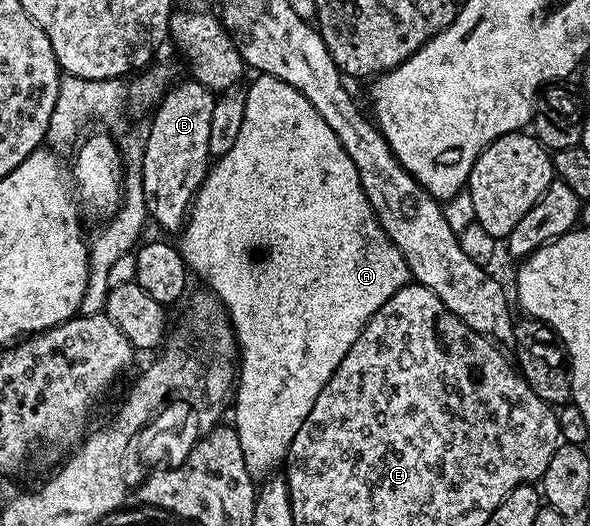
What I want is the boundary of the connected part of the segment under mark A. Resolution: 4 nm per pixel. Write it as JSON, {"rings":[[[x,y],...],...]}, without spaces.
{"rings":[[[258,74],[253,78],[255,80],[251,82],[250,89],[246,88],[244,92],[246,105],[240,134],[237,135],[232,148],[211,163],[204,182],[194,195],[188,219],[180,232],[180,251],[187,269],[210,283],[209,291],[221,301],[228,323],[233,329],[237,351],[240,353],[240,371],[236,376],[236,391],[232,396],[232,427],[240,438],[240,451],[244,454],[244,466],[248,474],[255,478],[266,478],[277,473],[285,465],[292,438],[296,438],[300,426],[304,426],[304,418],[308,418],[312,406],[316,406],[316,398],[320,398],[320,390],[324,390],[336,366],[344,362],[344,354],[352,350],[352,342],[360,338],[364,326],[374,317],[376,310],[380,310],[380,306],[384,306],[384,302],[388,302],[388,298],[392,298],[396,290],[411,283],[412,277],[408,270],[408,262],[404,262],[404,254],[400,254],[400,250],[378,225],[372,206],[360,186],[360,174],[356,166],[352,166],[352,158],[348,158],[344,146],[340,146],[340,138],[332,134],[332,126],[328,126],[328,122],[320,118],[316,106],[312,106],[312,102],[308,102],[308,98],[304,98],[304,94],[300,94],[298,88],[288,86],[288,82],[275,76]]]}

